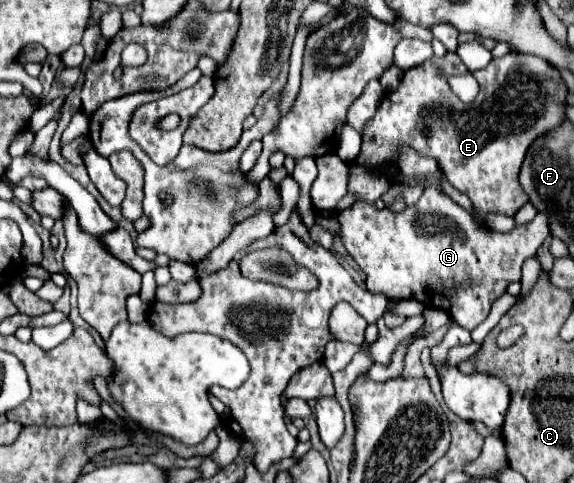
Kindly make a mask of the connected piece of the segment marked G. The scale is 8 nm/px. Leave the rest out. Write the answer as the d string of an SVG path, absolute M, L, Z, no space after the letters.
M424 189L418 203L406 207L402 213L392 213L390 209L378 209L368 203L354 203L352 207L338 213L342 225L342 243L352 255L352 259L366 273L366 287L372 293L382 293L388 299L414 299L424 307L446 311L458 325L472 331L490 313L492 303L506 293L508 283L520 281L522 263L536 255L536 249L544 243L548 233L546 215L538 213L530 223L516 225L508 233L498 233L482 227L474 217L454 203L448 195L438 189Z

